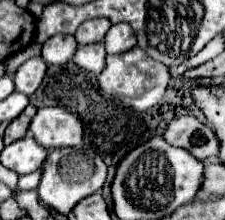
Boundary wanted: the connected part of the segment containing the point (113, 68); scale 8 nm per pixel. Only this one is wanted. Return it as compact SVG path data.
M133 48L129 52L117 54L117 56L107 56L107 66L99 74L99 90L105 98L119 98L125 106L133 110L149 110L155 104L161 102L167 84L169 84L169 70L165 64L149 58L141 48Z

